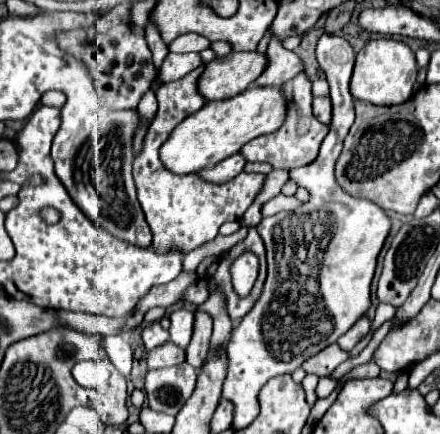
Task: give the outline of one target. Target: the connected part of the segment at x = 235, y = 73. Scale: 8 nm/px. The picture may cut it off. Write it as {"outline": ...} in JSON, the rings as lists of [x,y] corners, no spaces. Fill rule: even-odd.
{"outline":[[[231,52],[205,66],[199,78],[199,92],[207,100],[225,100],[247,90],[267,66],[267,56],[253,52]]]}

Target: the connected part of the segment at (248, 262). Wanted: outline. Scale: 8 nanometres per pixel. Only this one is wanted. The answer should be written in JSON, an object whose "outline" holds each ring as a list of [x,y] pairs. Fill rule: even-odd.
{"outline":[[[245,250],[239,258],[233,260],[230,268],[233,290],[239,296],[247,296],[255,284],[257,272],[259,272],[259,260],[253,252]]]}

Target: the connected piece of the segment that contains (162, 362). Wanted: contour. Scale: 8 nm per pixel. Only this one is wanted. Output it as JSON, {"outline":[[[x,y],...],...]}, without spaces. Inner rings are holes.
{"outline":[[[167,342],[167,344],[163,344],[157,350],[151,350],[147,354],[147,366],[149,366],[149,370],[179,366],[183,362],[185,362],[185,350],[181,350],[173,342]]]}

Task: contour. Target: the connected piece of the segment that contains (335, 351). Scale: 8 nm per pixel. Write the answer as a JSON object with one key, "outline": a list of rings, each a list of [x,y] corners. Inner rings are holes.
{"outline":[[[337,344],[335,346],[327,346],[325,350],[321,350],[317,356],[309,358],[303,364],[303,370],[307,374],[315,374],[315,376],[329,376],[341,362],[345,362],[349,358],[349,352],[341,350]]]}

